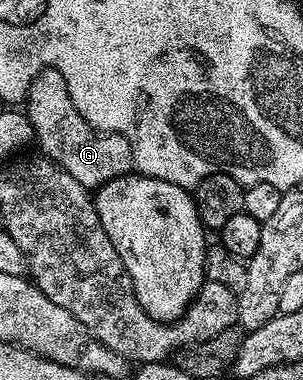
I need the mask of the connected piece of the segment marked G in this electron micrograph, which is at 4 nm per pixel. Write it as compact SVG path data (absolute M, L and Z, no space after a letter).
M45 66L31 81L24 100L24 110L34 130L34 143L41 154L57 167L63 167L76 177L80 185L97 189L121 175L134 171L134 158L128 141L119 135L98 131L72 105L68 97L68 85L55 67Z

